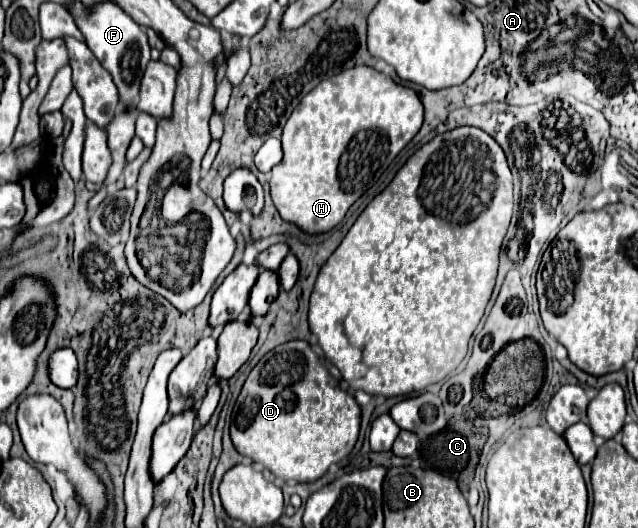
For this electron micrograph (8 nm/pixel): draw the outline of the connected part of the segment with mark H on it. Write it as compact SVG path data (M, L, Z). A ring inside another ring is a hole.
M354 66L340 72L332 80L320 82L290 114L284 134L284 158L272 168L270 194L280 216L298 224L302 230L316 234L332 230L348 212L348 208L382 176L398 152L418 134L422 126L422 102L412 88L396 84L390 76L370 68Z

